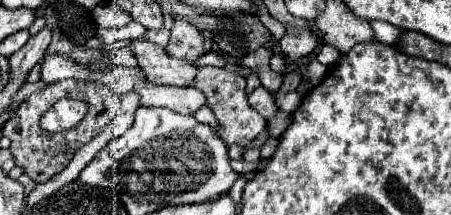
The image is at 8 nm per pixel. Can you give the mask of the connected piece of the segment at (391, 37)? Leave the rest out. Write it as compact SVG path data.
M372 22L372 28L376 32L376 40L384 42L384 44L394 44L402 36L402 30L398 30L396 26L386 24L386 22Z

